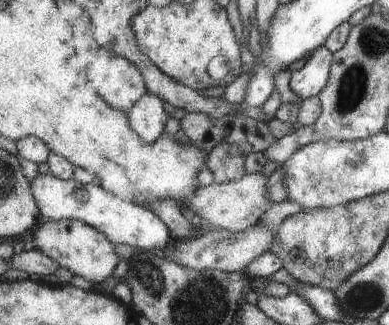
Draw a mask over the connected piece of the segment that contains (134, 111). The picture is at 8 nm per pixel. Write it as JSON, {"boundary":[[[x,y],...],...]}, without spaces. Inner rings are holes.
{"boundary":[[[147,91],[129,111],[130,126],[143,138],[151,143],[163,135],[167,121],[165,103],[156,93]]]}

